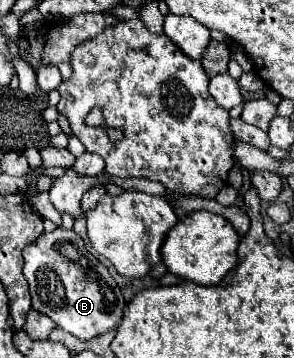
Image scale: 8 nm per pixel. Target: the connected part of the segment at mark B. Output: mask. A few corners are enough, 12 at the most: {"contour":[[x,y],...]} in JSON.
{"contour":[[73,230],[23,250],[33,308],[87,340],[125,308]]}

